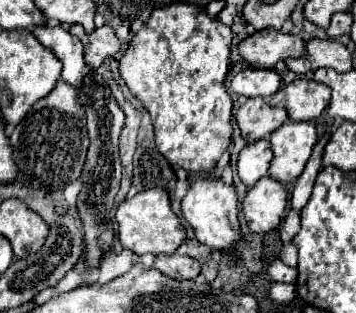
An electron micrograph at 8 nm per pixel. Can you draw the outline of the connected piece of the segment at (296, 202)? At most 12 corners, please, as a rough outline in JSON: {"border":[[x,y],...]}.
{"border":[[326,131],[295,182],[292,208],[300,211],[310,198],[322,170],[321,158],[329,141]]}

